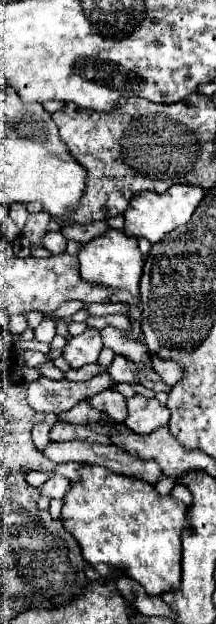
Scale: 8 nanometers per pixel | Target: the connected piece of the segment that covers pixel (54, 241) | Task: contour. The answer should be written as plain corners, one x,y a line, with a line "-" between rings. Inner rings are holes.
48,232
44,238
44,248
52,254
62,254
66,250
66,238
60,232

